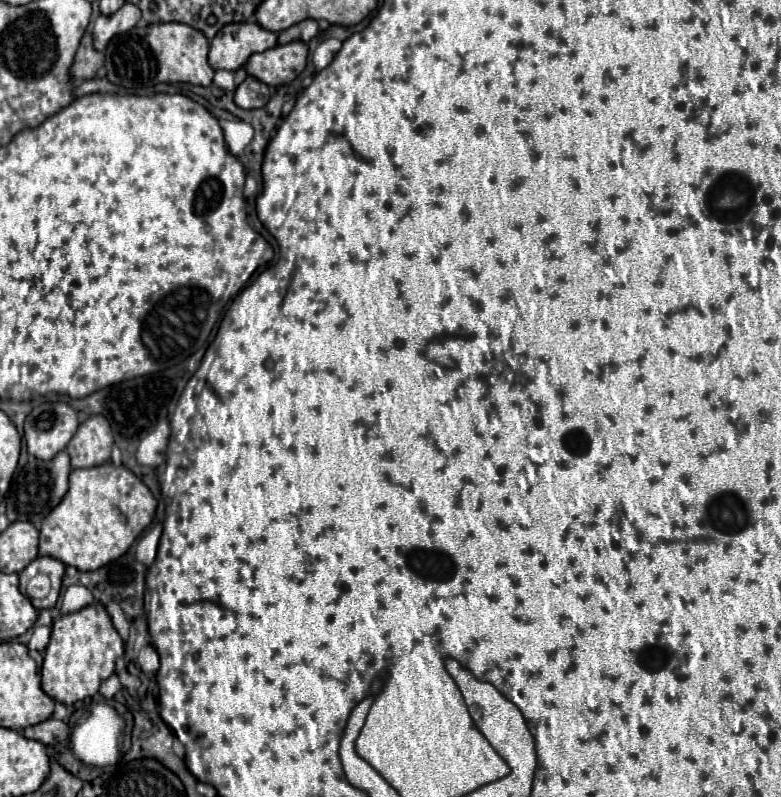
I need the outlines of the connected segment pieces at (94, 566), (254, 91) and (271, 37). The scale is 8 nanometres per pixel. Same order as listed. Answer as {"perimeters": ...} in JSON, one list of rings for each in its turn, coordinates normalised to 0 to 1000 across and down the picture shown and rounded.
{"perimeters":[[[[143,580],[120,587],[97,587],[90,592],[90,612],[79,630],[54,652],[51,660],[51,698],[67,698],[85,710],[95,710],[105,718],[125,715],[133,708],[151,703],[182,665],[195,655],[200,627],[190,610],[161,585],[146,585]]],[[[318,95],[300,115],[300,128],[307,136],[338,136],[341,128],[346,125],[346,110],[328,100],[325,95]]],[[[328,28],[289,30],[269,55],[269,80],[274,88],[294,88],[312,83],[328,65],[338,65],[353,58],[353,43],[335,35]]]]}

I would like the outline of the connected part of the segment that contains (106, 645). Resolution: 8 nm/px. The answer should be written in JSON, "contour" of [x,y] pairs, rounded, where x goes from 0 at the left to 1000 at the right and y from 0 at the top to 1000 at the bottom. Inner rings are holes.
{"contour":[[[120,755],[100,768],[79,770],[67,783],[67,798],[59,811],[54,833],[54,863],[56,868],[85,886],[120,873],[128,858],[146,846],[149,828],[159,821],[159,806],[151,798],[136,763]]]}

